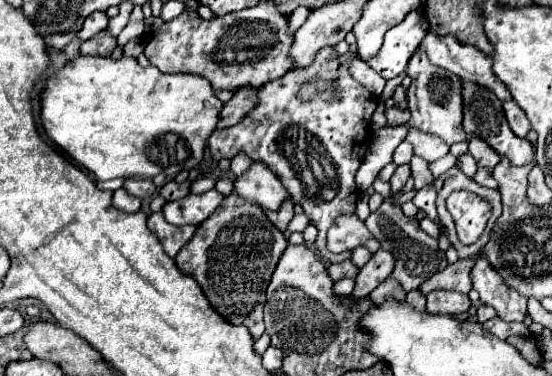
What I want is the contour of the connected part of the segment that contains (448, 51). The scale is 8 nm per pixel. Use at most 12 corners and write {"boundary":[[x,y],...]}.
{"boundary":[[428,33],[420,45],[434,65],[512,99],[490,57],[454,35]]}

